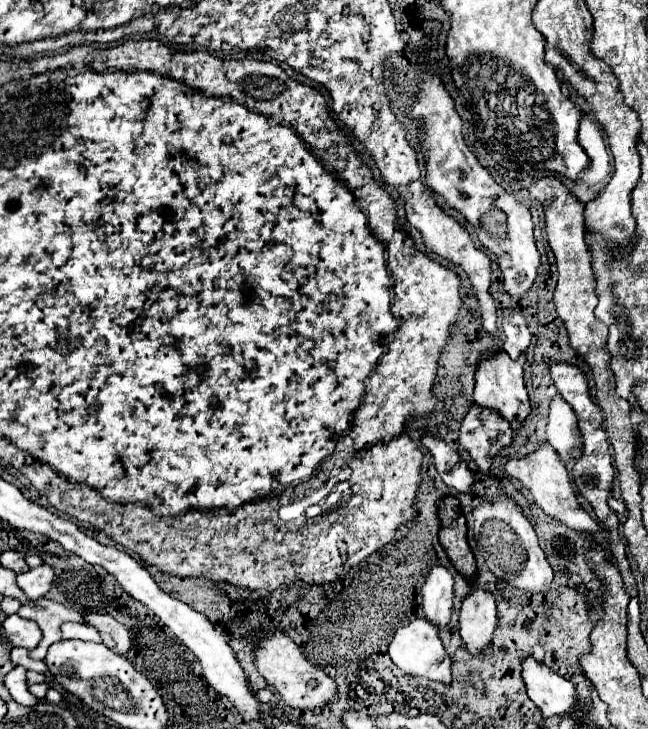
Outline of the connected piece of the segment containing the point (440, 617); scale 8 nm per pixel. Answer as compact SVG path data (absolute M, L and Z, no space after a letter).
M434 565L422 587L424 615L436 627L444 629L450 623L454 603L454 579L448 569Z

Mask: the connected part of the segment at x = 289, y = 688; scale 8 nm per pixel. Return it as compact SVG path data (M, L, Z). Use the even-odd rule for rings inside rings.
M276 631L272 639L264 641L256 649L254 663L256 663L256 669L260 671L260 675L268 681L268 685L272 685L282 695L284 703L292 709L300 709L300 711L324 709L338 693L338 685L334 683L334 679L328 677L318 665L310 663L300 653L300 647L280 631Z

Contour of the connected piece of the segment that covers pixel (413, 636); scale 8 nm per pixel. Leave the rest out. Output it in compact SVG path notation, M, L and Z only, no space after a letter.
M416 619L410 625L404 625L396 631L392 643L388 645L388 655L392 661L408 675L412 677L426 677L430 681L440 681L444 685L450 685L450 657L442 647L442 641L438 637L438 631L432 629L432 625L426 619Z

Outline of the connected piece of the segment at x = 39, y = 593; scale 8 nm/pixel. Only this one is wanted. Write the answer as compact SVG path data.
M46 563L18 575L18 587L26 593L30 601L42 599L50 591L52 583L54 583L54 569Z

